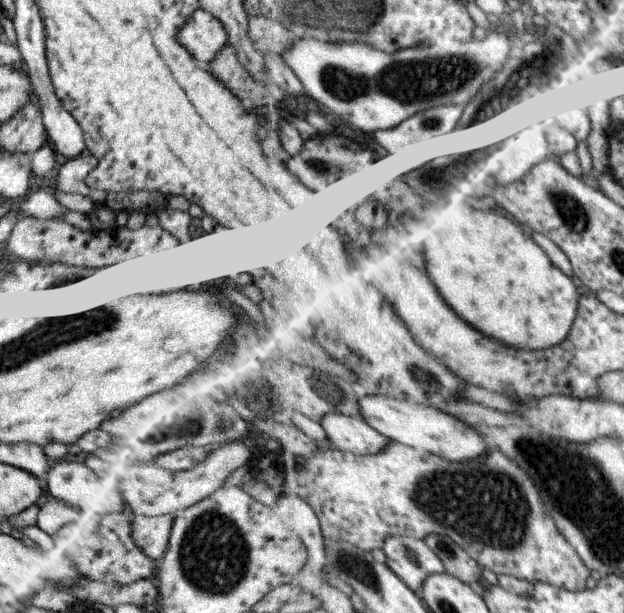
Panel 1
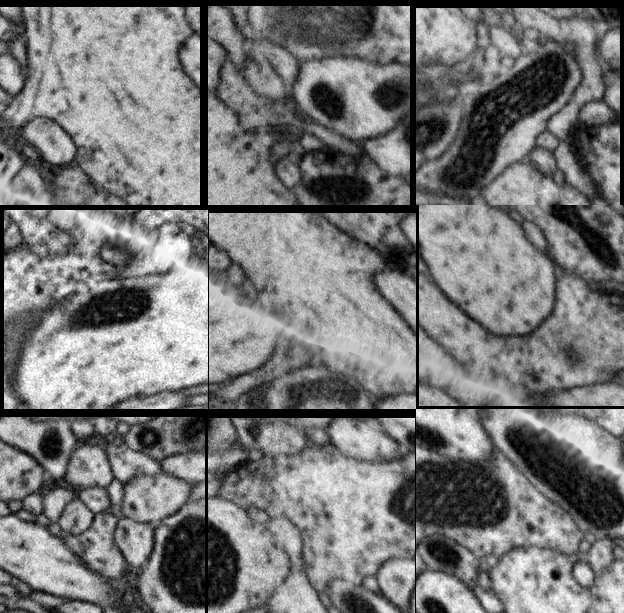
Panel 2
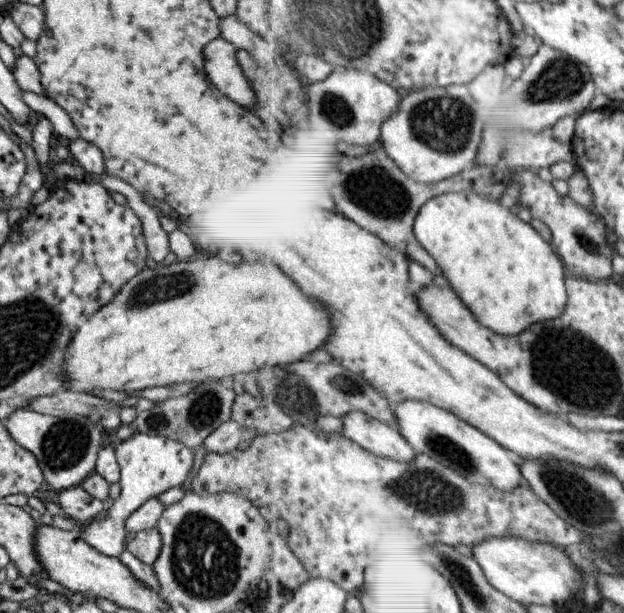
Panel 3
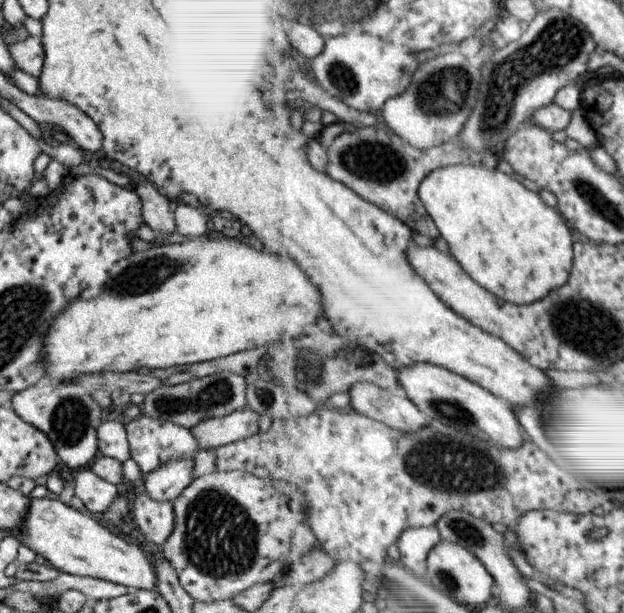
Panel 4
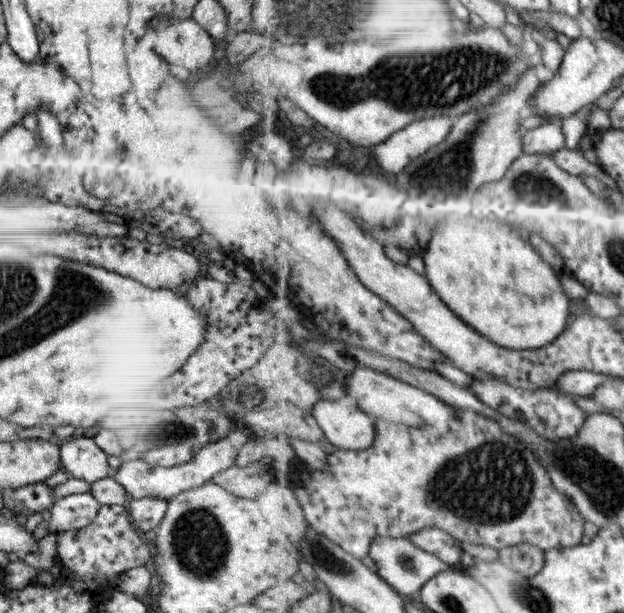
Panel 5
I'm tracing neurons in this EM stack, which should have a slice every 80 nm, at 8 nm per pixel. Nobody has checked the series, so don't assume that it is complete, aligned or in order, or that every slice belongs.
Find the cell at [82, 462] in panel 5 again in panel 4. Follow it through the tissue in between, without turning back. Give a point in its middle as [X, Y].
[111, 442]

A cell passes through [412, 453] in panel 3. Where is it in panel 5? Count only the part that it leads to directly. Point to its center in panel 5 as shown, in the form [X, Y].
[347, 426]

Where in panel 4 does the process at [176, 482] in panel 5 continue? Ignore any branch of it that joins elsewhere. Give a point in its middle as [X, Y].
[167, 481]

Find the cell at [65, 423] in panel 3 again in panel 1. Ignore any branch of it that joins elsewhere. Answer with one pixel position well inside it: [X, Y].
[31, 458]

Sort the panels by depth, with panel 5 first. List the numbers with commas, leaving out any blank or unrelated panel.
5, 1, 2, 4, 3

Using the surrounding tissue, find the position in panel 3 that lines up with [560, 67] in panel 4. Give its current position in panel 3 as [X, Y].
[556, 102]

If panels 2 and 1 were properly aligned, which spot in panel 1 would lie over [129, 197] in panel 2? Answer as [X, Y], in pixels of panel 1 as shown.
[145, 179]

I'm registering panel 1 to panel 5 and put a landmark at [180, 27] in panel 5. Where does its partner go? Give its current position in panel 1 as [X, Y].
[184, 11]

